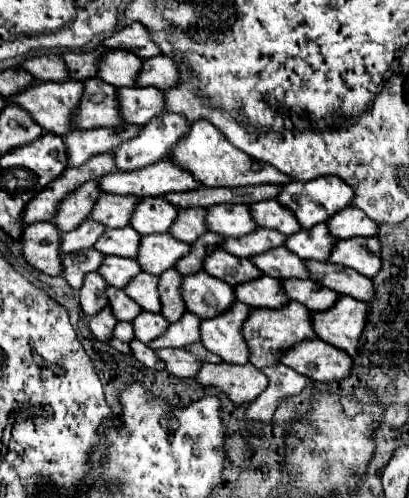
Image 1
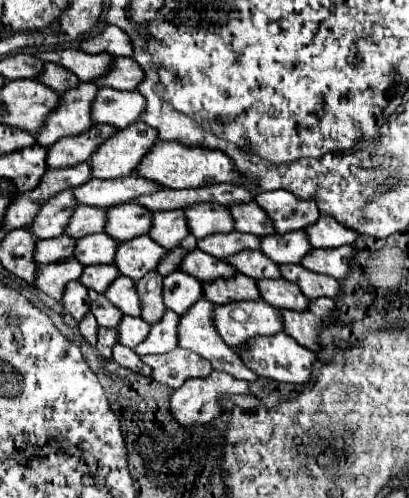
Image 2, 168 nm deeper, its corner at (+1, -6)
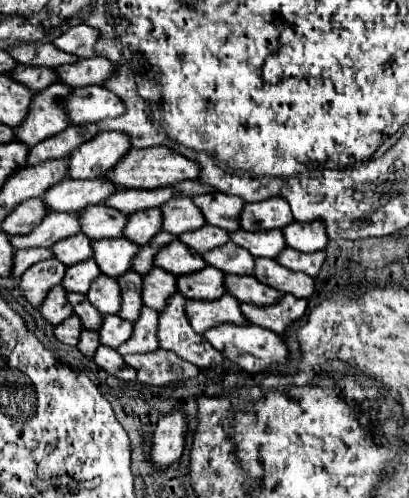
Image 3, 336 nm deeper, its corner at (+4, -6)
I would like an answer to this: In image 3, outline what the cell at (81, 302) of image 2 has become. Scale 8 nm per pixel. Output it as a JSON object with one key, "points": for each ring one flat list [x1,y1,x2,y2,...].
{"points":[[53,286,49,290,49,294,41,306,41,314,43,314,43,318,47,318,55,326,73,314,73,306,69,304,67,292,63,290,63,286]]}

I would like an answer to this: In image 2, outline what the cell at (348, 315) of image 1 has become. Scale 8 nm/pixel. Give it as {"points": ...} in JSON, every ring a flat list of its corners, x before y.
{"points":[[332,298,310,300,308,310,304,312,284,310,284,332,288,332,288,336,294,338,300,346,318,352,320,350,318,332,330,318,328,314,332,314,332,310,334,310]]}

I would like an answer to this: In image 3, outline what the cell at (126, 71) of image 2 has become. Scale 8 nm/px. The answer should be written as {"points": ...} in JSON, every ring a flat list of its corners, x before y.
{"points":[[97,56,89,60,79,60,73,66,59,66,57,74,61,82,67,82,69,86,83,88,91,84,101,84,109,78,109,74,115,72,115,66,111,60]]}

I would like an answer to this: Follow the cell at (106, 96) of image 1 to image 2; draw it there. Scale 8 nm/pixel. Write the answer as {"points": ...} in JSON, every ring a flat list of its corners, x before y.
{"points":[[80,82,74,90,62,94,60,110,44,122,44,130,36,134,36,142,44,148,52,146,64,136,76,136,92,126,92,102,98,86,94,82]]}

